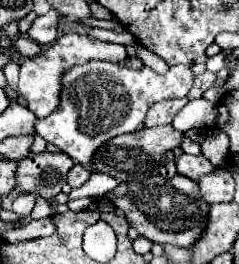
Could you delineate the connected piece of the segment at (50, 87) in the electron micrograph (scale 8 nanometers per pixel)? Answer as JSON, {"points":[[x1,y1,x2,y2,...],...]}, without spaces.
{"points":[[65,34,57,38,45,52,39,56,27,58,21,64,21,74,19,74,19,94,27,100,27,108,43,118,49,116,57,106,59,106,59,92,61,92,61,76,67,68,75,64,85,64,89,60,107,60,107,62,121,62,127,58,127,50,121,44,113,42,103,42,103,40,93,40,87,34]]}

